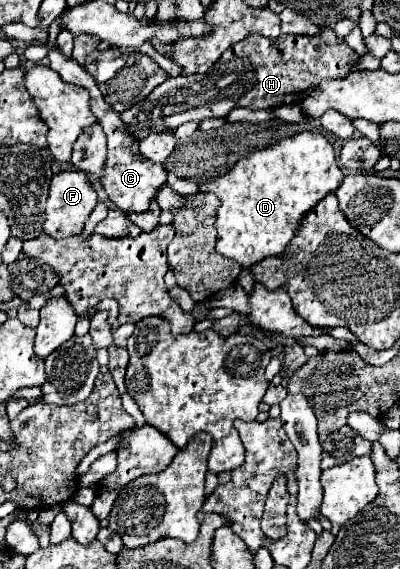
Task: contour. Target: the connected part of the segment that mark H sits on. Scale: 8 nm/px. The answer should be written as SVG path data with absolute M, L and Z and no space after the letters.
M323 27L319 37L281 35L277 39L267 39L263 35L247 35L243 41L229 47L207 75L167 77L147 99L123 111L121 119L131 135L145 139L151 131L163 131L163 127L177 129L187 121L227 117L235 107L273 109L299 103L321 83L321 79L343 79L353 73L359 59L361 57L345 39L337 37L331 27Z

